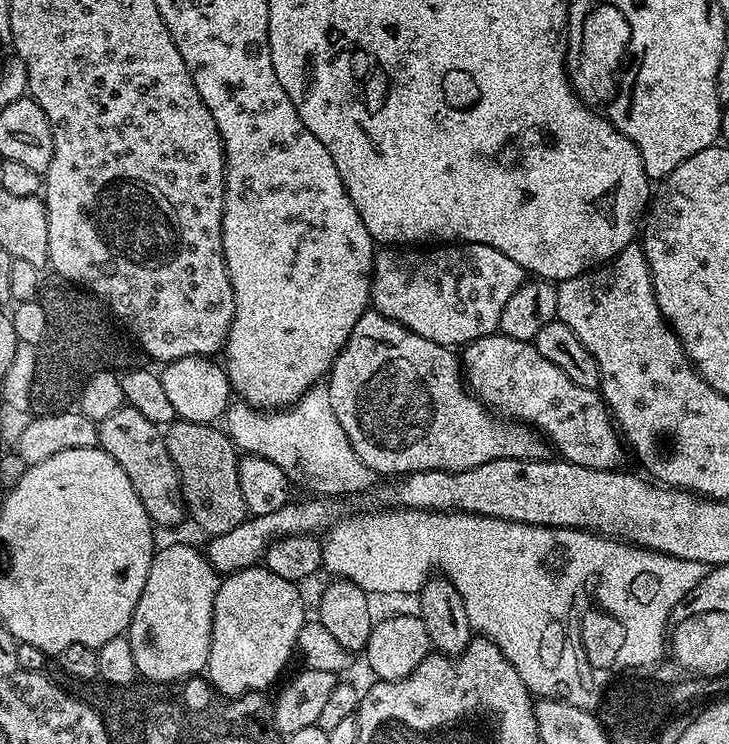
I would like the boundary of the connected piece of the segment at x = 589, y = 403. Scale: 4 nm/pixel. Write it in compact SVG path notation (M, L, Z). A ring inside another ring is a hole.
M493 334L483 336L474 342L463 345L462 372L473 396L489 409L504 408L503 415L513 421L527 422L535 426L546 437L549 445L556 448L561 457L572 464L586 466L587 468L621 467L620 459L626 456L626 448L622 437L612 419L612 414L604 403L604 397L595 388L578 386L578 382L570 382L554 362L546 362L542 354L538 354L535 343Z

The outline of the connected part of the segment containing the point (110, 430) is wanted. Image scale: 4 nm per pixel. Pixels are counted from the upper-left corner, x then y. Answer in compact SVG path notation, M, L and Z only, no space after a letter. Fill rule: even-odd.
M125 406L114 410L114 414L110 414L110 418L99 421L98 427L100 429L98 446L103 452L110 454L110 458L114 458L114 462L118 462L118 466L122 466L122 470L126 470L126 478L130 478L130 486L134 486L134 494L138 494L153 525L160 527L161 524L164 528L172 528L175 524L186 520L184 495L180 489L180 475L174 466L174 458L170 458L170 450L164 441L161 425L150 422L143 414L138 414L138 410Z

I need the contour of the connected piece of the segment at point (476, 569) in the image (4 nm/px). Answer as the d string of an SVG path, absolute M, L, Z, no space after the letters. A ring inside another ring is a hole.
M402 508L395 510L380 510L384 512L364 512L361 516L348 516L344 521L333 523L327 529L322 540L324 550L323 571L333 572L333 577L354 582L360 589L369 594L377 592L380 596L408 596L419 593L424 583L433 575L435 568L444 568L443 575L451 584L456 585L458 594L466 602L466 614L470 618L470 626L479 635L493 640L506 654L506 658L518 670L518 678L528 687L533 697L546 700L561 700L570 706L578 706L589 710L600 707L604 698L604 689L613 683L627 668L644 668L647 664L656 664L660 655L666 652L666 633L670 628L672 611L702 578L710 571L709 565L697 560L683 560L667 556L661 552L652 552L648 548L637 548L620 538L603 535L595 530L582 528L547 528L526 522L510 522L502 518L490 518L482 514L469 512L427 512L424 508Z

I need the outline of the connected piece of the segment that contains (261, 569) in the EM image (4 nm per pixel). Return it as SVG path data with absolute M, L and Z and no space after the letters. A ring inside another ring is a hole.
M253 566L250 568L239 568L236 572L227 573L220 581L220 589L214 598L214 614L212 615L212 641L210 642L210 654L208 655L208 666L206 669L207 679L210 681L216 691L221 692L223 696L243 696L246 692L258 692L268 690L268 687L280 676L280 671L288 664L288 659L294 656L297 651L296 639L306 623L304 616L304 600L300 597L300 592L293 581L286 578L278 578L278 574L271 572L267 566Z

